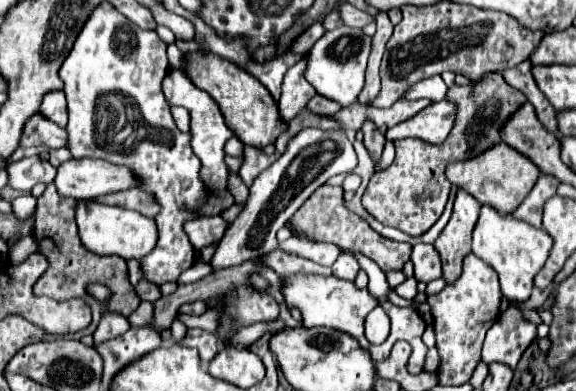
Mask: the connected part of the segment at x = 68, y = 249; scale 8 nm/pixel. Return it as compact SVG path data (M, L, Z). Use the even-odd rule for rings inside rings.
M51 182L51 184L47 184L45 192L39 196L37 208L35 208L35 240L41 248L41 254L45 258L49 258L49 272L45 272L35 282L33 294L35 296L49 296L49 298L55 298L59 302L79 296L93 310L93 322L85 330L69 334L67 338L71 338L71 340L79 340L85 334L93 334L99 320L101 320L101 310L109 310L109 312L117 312L121 316L129 316L139 306L139 298L137 298L133 286L129 284L129 272L127 272L125 260L97 256L81 244L77 224L75 224L75 204L77 204L77 200L59 196L55 184ZM89 284L105 284L113 292L113 306L109 306L109 308L99 306L99 302L93 300L89 296L89 292L85 290Z

